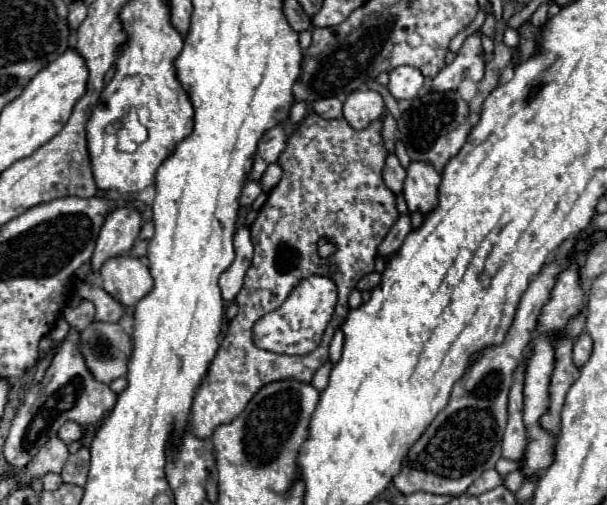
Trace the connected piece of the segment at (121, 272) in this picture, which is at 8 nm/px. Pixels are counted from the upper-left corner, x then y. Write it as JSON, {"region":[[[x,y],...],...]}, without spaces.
{"region":[[[117,255],[107,259],[99,275],[103,289],[115,299],[119,299],[127,307],[127,313],[131,313],[133,305],[153,287],[149,269],[131,255]]]}

